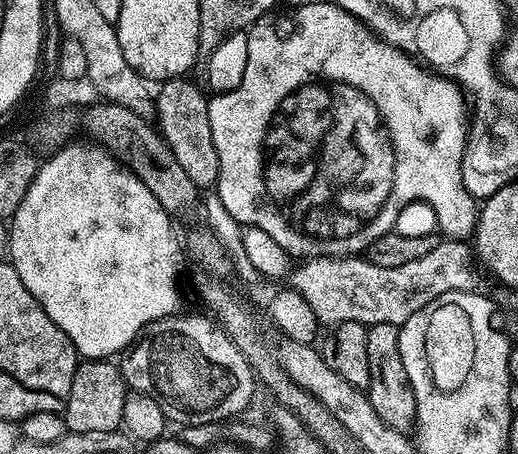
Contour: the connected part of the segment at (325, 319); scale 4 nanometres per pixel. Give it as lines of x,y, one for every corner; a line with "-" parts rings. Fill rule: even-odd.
443,238
439,244
429,250
429,254
424,254
421,258
417,258
414,262
408,262
406,266
377,266
372,260
364,258
362,255
357,256
312,256
302,261
303,265
296,267
290,273
290,287
296,288
309,306
313,306
313,314
317,314
320,325
334,326
352,320
353,322
361,322
368,326
372,324
398,324
400,326
408,320
413,314
417,314
417,310
421,310
421,306
429,306
429,302
433,302
433,298
437,298
441,294
449,294
450,292
469,292
476,287
475,285
475,264
477,268
477,256
473,251
472,245
463,238

